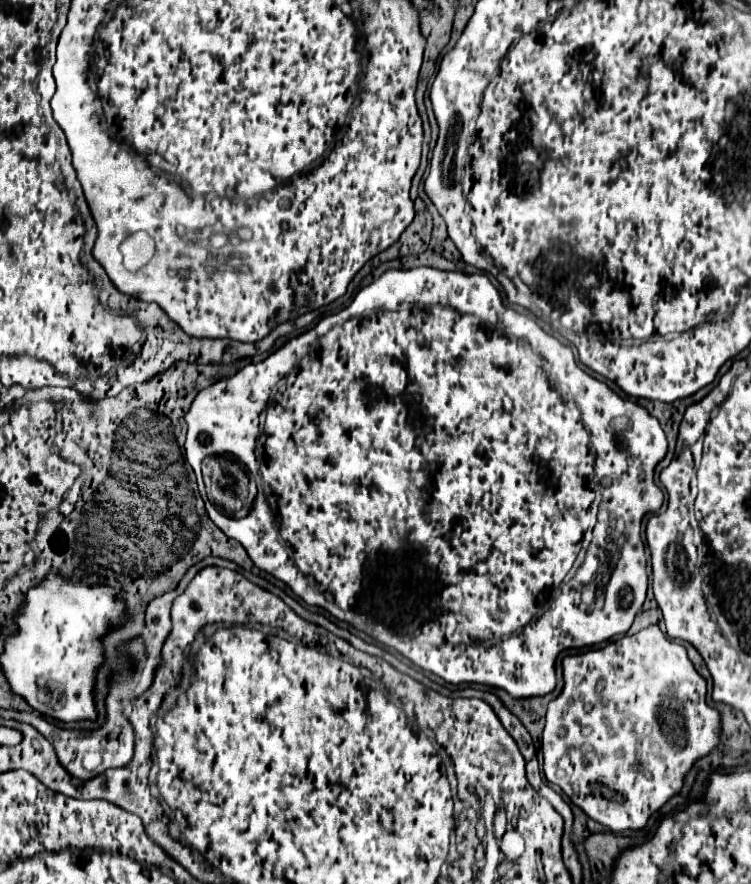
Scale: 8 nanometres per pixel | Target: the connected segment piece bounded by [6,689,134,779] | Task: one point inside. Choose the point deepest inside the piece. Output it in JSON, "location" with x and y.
{"location":[114,741]}

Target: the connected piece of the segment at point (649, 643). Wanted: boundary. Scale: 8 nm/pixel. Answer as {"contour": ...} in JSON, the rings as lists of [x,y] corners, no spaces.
{"contour":[[[648,625],[646,629],[634,633],[634,635],[624,635],[618,641],[608,643],[602,649],[590,649],[584,653],[568,655],[562,661],[562,675],[564,675],[564,689],[562,693],[548,705],[546,713],[546,727],[542,735],[542,751],[544,751],[544,773],[546,779],[554,785],[558,785],[574,805],[578,805],[586,815],[590,815],[594,821],[600,825],[608,827],[612,833],[622,833],[622,831],[634,831],[634,829],[644,829],[648,819],[662,807],[666,805],[674,795],[678,795],[684,787],[684,777],[686,773],[694,767],[694,763],[702,757],[706,757],[718,743],[720,743],[720,713],[712,709],[706,703],[706,679],[694,669],[692,661],[686,655],[686,649],[664,637],[658,625]]]}

